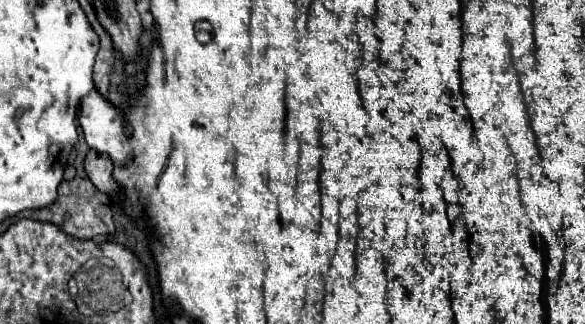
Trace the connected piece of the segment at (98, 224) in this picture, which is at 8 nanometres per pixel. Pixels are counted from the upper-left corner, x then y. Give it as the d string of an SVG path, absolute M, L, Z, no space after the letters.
M74 177L72 181L62 181L58 187L58 197L60 201L52 203L46 209L38 211L26 211L28 219L42 221L42 223L54 223L60 227L64 233L76 237L76 239L94 239L96 235L110 235L114 233L114 221L112 221L112 207L110 207L110 197L98 191L88 179Z

